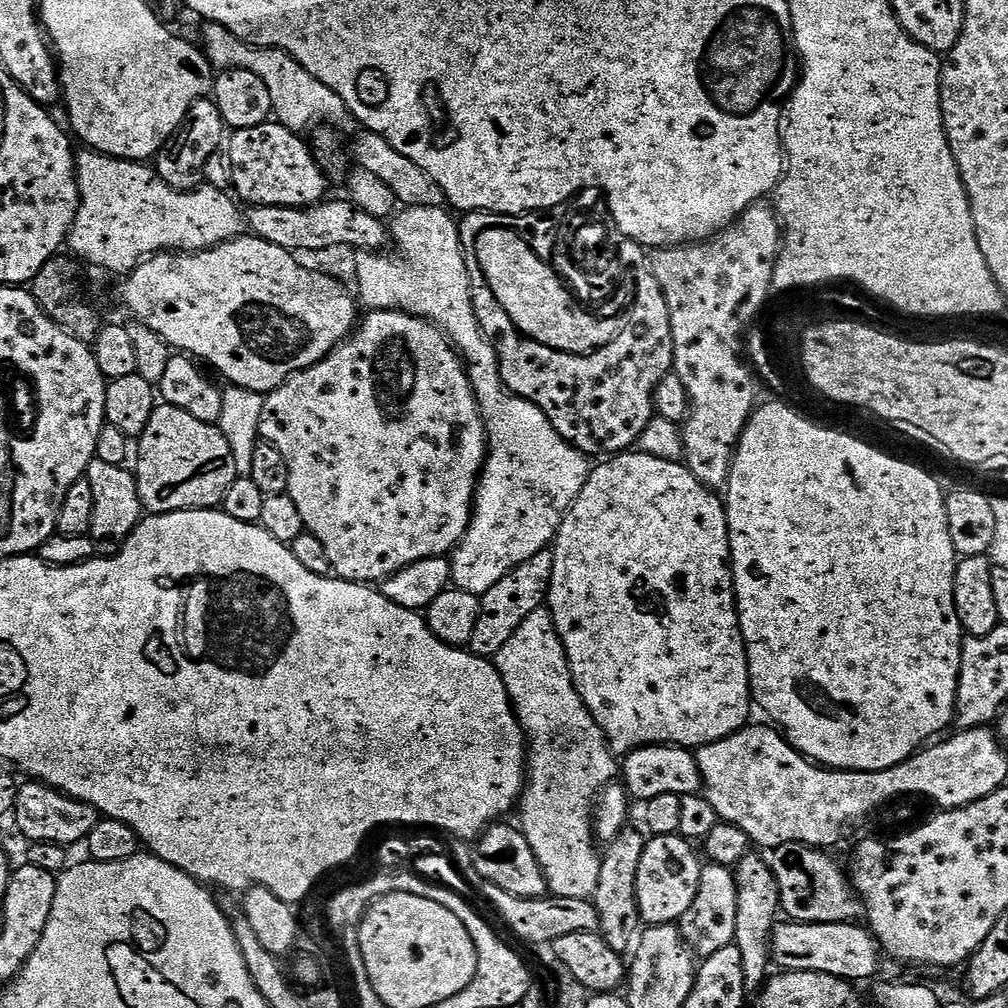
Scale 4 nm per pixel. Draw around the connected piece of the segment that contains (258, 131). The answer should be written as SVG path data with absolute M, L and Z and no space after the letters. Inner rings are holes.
M275 122L235 129L226 144L235 195L248 206L265 204L291 208L309 208L325 199L329 177L311 147L300 140L303 139L297 133Z

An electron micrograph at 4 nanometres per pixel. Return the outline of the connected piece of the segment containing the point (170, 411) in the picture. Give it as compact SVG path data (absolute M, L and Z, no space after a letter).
M161 403L154 414L150 414L150 422L146 422L146 430L138 437L138 444L140 449L134 452L134 475L140 503L149 513L186 512L193 508L212 510L223 505L226 490L230 490L237 474L230 442L226 442L217 425L198 422L198 418L186 414L186 410Z

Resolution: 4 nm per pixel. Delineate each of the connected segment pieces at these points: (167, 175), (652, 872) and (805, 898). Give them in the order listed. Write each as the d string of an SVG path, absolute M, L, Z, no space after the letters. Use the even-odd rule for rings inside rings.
M211 98L196 100L194 106L190 106L186 118L180 123L180 128L155 157L155 170L162 178L162 182L166 182L174 190L194 192L205 183L204 167L211 162L212 155L219 148L221 151L225 140L226 125L215 100Z
M652 836L642 850L642 862L638 862L638 910L645 925L676 924L690 910L690 902L698 892L703 868L693 841L675 836Z
M806 844L780 845L771 849L772 873L778 882L780 906L789 921L798 924L842 924L861 915L862 901L849 877L827 851Z

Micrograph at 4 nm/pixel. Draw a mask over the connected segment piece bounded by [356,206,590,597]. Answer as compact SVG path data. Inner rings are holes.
M418 206L397 211L390 224L390 236L394 244L400 247L401 260L384 256L388 254L383 251L360 252L356 260L356 280L360 283L358 296L363 307L365 304L365 309L409 312L411 316L428 320L447 335L467 365L468 380L472 383L480 407L484 431L488 433L488 450L484 471L480 473L476 485L472 521L468 524L466 534L460 539L460 543L450 553L451 583L464 592L481 597L486 590L490 590L490 586L502 582L502 578L506 578L506 574L510 574L512 568L522 566L522 562L534 558L534 554L545 551L555 541L556 532L560 528L560 523L564 521L564 515L578 498L582 486L586 486L590 460L574 445L564 440L562 434L558 434L558 430L554 430L550 418L546 418L546 414L542 414L542 410L538 410L534 402L526 402L526 398L516 396L504 385L498 354L490 338L486 338L481 326L475 322L452 324L456 312L452 309L452 300L448 296L471 297L472 283L465 274L468 263L460 241L460 226L455 219L452 221L451 215L453 216L453 213L447 207L434 206Z

